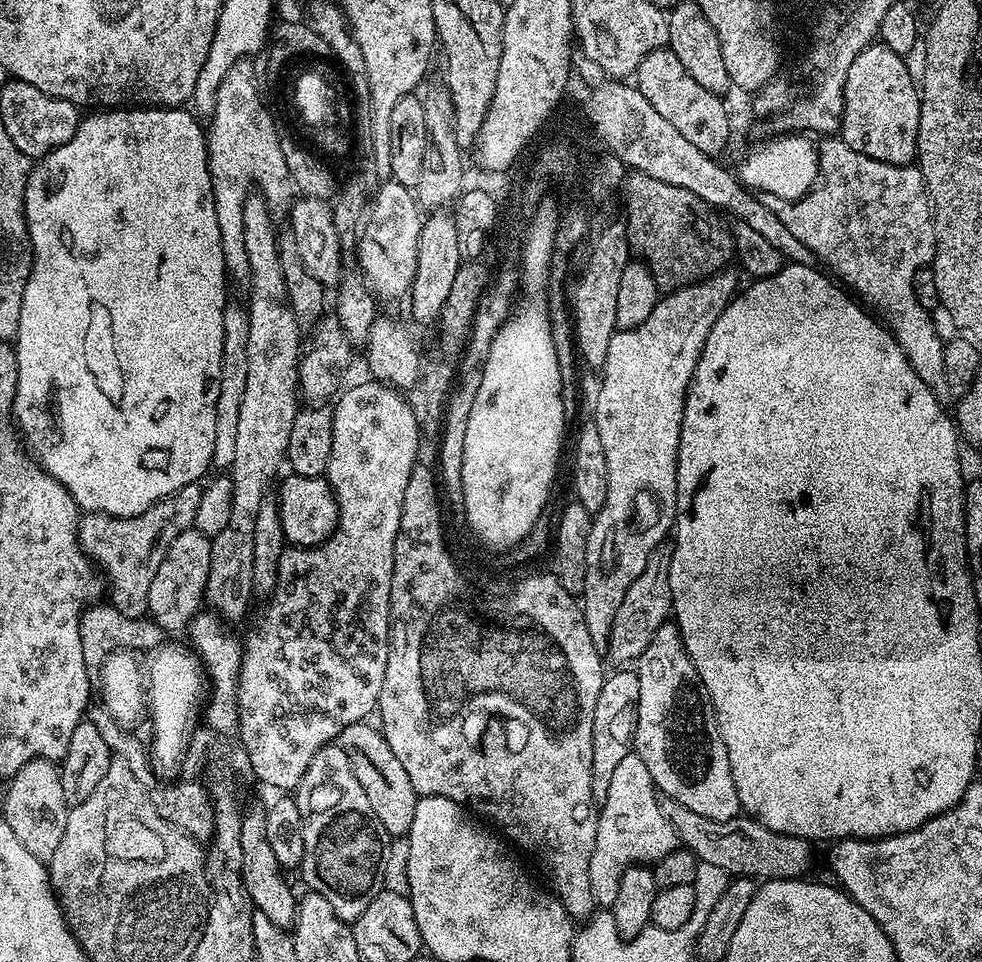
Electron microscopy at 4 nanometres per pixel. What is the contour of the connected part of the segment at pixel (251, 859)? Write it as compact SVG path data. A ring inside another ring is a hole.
M263 807L261 808L252 808L247 811L245 811L243 813L243 815L241 815L240 817L240 837L243 838L243 842L242 842L242 870L240 871L240 873L242 874L242 878L244 879L244 888L245 890L248 891L248 896L250 897L250 899L252 900L252 907L253 909L255 909L255 911L257 912L261 912L262 914L266 914L267 918L270 918L270 920L272 922L274 922L275 926L278 926L282 929L288 930L291 929L293 927L293 924L295 922L295 918L296 918L296 907L297 907L297 903L298 903L298 896L297 894L295 895L294 893L292 893L292 888L290 885L288 885L288 880L286 877L286 872L285 869L280 867L280 863L278 862L278 858L274 858L274 850L271 849L270 847L270 841L267 840L266 838L266 811Z

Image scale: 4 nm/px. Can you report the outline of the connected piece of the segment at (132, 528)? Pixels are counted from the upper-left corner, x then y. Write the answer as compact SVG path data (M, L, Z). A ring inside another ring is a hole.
M199 483L191 484L173 496L159 500L153 508L137 516L104 516L101 512L93 512L79 517L80 547L93 561L104 556L104 560L108 560L108 568L120 568L120 572L111 574L116 576L116 599L112 604L123 615L132 619L148 616L148 599L154 574L158 574L158 566L162 566L162 558L166 558L170 542L195 525L201 491ZM124 568L136 568L136 580L132 580L132 572L124 572Z

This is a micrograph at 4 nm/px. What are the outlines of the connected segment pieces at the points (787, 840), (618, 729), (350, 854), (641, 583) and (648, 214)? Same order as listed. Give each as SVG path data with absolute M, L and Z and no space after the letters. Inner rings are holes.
M667 798L660 800L660 808L674 826L679 843L689 848L700 862L722 866L722 870L726 870L729 877L746 876L763 882L798 880L811 873L808 871L812 868L813 845L801 836L778 834L744 814L726 822L702 818L702 814L694 814L694 810L686 810L686 806Z
M616 670L616 673L609 675L602 686L602 694L598 694L598 706L594 706L594 762L592 763L592 789L594 798L598 802L604 801L610 790L610 777L618 767L618 762L626 758L633 751L636 739L636 711L638 710L638 678L635 671Z
M333 742L328 744L322 750L318 750L318 754L314 754L314 758L310 758L310 762L306 766L306 774L302 774L300 785L294 789L294 799L298 806L298 814L302 814L302 842L304 843L304 860L298 869L299 875L304 875L304 880L309 889L317 892L326 898L333 906L334 914L345 922L354 922L362 914L362 910L366 910L366 906L370 906L370 902L374 898L378 898L378 894L385 891L384 884L384 840L380 823L374 818L374 814L370 810L370 801L366 799L366 790L362 790L358 778L354 778L354 770L350 770L350 762L346 758L346 750L340 748L339 743Z
M664 546L657 548L656 553L646 562L646 570L642 570L642 574L630 586L630 590L626 590L626 598L622 598L622 606L618 606L614 614L606 649L607 659L612 659L616 666L628 666L639 661L646 646L650 646L654 634L669 619L672 610L672 591L668 577L670 561L671 551Z
M632 172L629 175L629 180L625 179L622 184L622 196L624 192L624 208L628 211L626 215L626 227L628 229L628 243L631 251L636 252L637 257L642 258L643 263L648 265L652 276L656 280L657 288L661 290L671 290L674 288L683 288L684 285L693 283L698 280L705 280L708 276L712 276L715 272L727 269L729 267L728 259L733 259L734 245L732 242L732 233L727 227L723 228L718 221L712 216L707 216L710 212L710 205L708 205L702 198L698 198L694 194L690 194L690 190L682 190L682 186L670 186L666 182L658 182L658 178L650 178L650 174L642 174L641 172Z

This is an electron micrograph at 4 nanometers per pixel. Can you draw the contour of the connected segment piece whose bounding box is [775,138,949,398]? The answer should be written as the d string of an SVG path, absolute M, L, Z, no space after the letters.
M843 138L821 139L818 147L820 171L816 184L800 200L777 203L777 218L784 223L786 230L790 230L790 234L794 234L794 238L798 238L798 242L805 244L816 255L817 261L841 285L851 289L861 301L869 300L881 312L879 315L902 346L918 378L926 382L934 395L947 397L949 390L944 373L945 341L940 340L940 332L932 321L933 313L920 305L912 285L914 274L919 268L929 267L936 253L936 226L923 174L916 166L887 164L866 158L866 154L858 154L858 150L854 150Z

